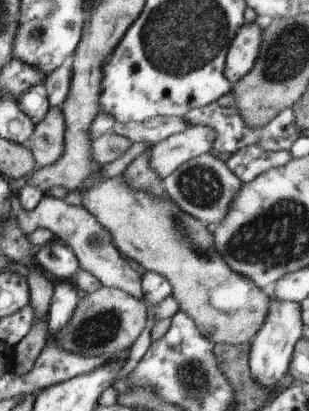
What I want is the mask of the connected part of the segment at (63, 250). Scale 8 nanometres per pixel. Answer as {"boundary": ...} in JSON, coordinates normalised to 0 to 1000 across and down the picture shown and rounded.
{"boundary":[[[155,589],[129,601],[117,630],[129,652],[178,681],[236,681],[262,659],[252,618],[214,591]]]}

